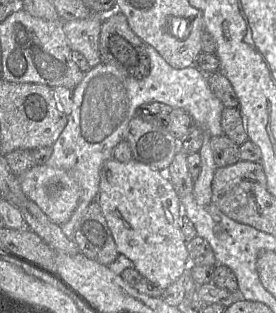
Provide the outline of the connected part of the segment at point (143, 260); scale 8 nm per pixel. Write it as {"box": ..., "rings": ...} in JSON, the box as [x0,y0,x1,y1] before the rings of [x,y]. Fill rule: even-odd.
{"box":[97,159,189,290],"rings":[[[132,159],[119,162],[107,160],[100,170],[97,201],[112,233],[119,254],[133,262],[140,275],[165,290],[189,267],[189,254],[180,226],[181,201],[166,171],[159,171]]]}

